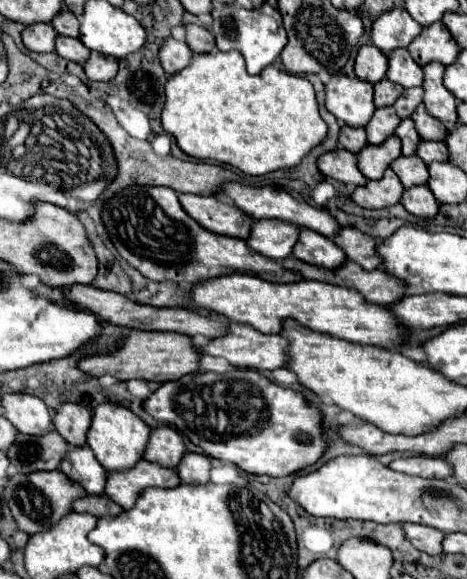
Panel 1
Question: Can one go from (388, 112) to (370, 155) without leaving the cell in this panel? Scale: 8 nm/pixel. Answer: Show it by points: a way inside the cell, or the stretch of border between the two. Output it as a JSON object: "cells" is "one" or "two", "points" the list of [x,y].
{"cells":"two","points":[[368,143],[372,145],[381,145],[390,135],[393,135],[395,133]]}

